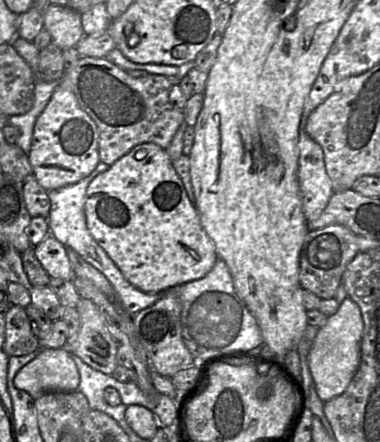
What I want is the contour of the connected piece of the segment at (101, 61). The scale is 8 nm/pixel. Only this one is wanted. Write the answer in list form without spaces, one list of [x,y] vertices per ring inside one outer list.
[[[81,57],[73,68],[66,71],[64,78],[69,82],[80,107],[96,123],[99,132],[100,161],[109,166],[132,148],[143,143],[154,143],[166,149],[179,127],[184,123],[182,110],[174,109],[169,102],[169,93],[173,84],[166,76],[148,74],[132,77],[127,71],[106,58]]]

